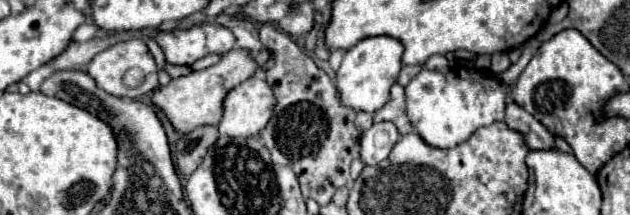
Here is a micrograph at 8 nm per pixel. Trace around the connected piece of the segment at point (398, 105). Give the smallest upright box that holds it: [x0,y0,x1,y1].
[374,84,406,122]

